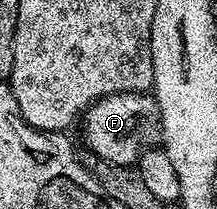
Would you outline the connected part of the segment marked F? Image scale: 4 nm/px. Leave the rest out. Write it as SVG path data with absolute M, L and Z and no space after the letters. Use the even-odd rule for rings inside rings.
M124 91L123 93L115 93L108 95L102 99L98 99L96 103L91 104L85 110L83 118L80 120L81 135L85 138L85 143L90 152L98 155L103 161L111 161L115 165L123 165L124 167L133 167L141 158L142 151L153 149L162 142L161 133L161 110L157 104L157 100L152 94L142 93L139 91Z

